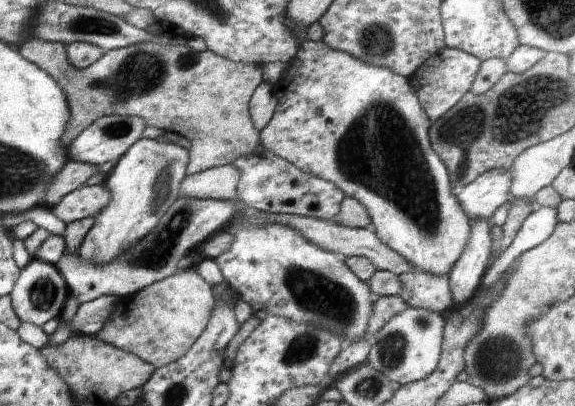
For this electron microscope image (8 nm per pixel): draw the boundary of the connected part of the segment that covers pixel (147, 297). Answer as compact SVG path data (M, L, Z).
M190 268L182 274L155 281L135 294L118 298L118 302L112 308L112 313L96 337L125 352L134 354L138 359L152 364L156 369L181 358L195 344L208 325L215 305L212 286L205 282L194 268Z

